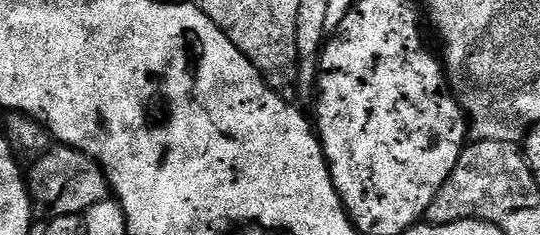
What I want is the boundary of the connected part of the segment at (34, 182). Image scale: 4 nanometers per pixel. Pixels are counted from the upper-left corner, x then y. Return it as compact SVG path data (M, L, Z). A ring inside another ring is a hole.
M52 146L31 164L34 165L28 168L28 187L37 211L46 218L82 216L111 195L110 180L102 165L78 148Z

